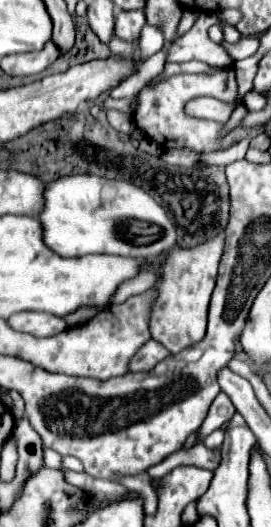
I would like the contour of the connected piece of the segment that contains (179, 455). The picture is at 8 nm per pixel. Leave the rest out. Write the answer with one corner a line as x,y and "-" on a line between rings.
199,442
197,446
191,448
191,452
181,452
179,450
173,456
167,456
165,462
157,464
157,468
149,468
147,474
153,480
159,480
161,476
169,474
179,464
193,464
193,466
199,466
199,468
215,472
217,466
221,464
221,448
207,448
203,442

